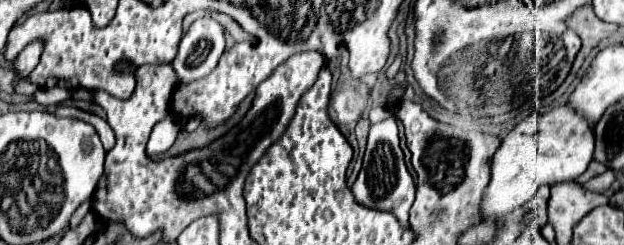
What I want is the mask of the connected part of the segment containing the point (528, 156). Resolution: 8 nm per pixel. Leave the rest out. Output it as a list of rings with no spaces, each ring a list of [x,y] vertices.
[[[570,105],[534,113],[520,121],[504,139],[492,159],[492,179],[484,191],[482,215],[500,217],[528,203],[538,187],[574,181],[580,177],[594,153],[594,129],[586,115]]]

